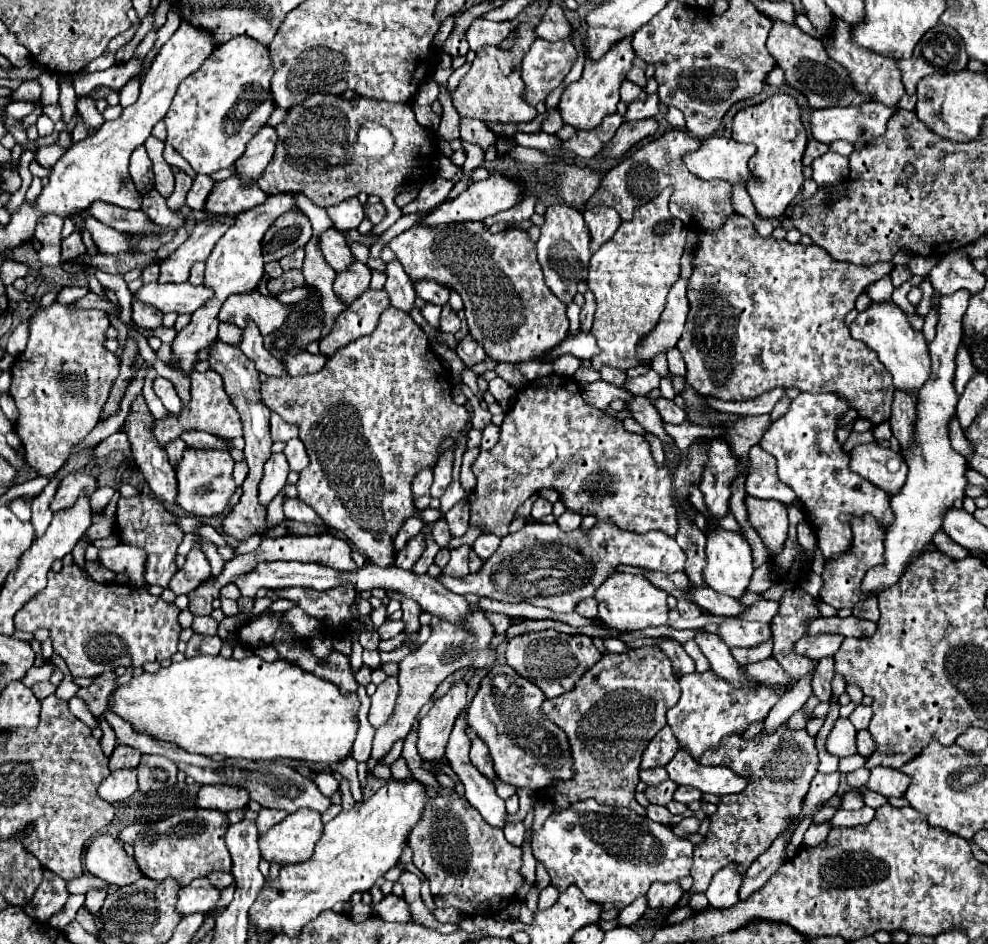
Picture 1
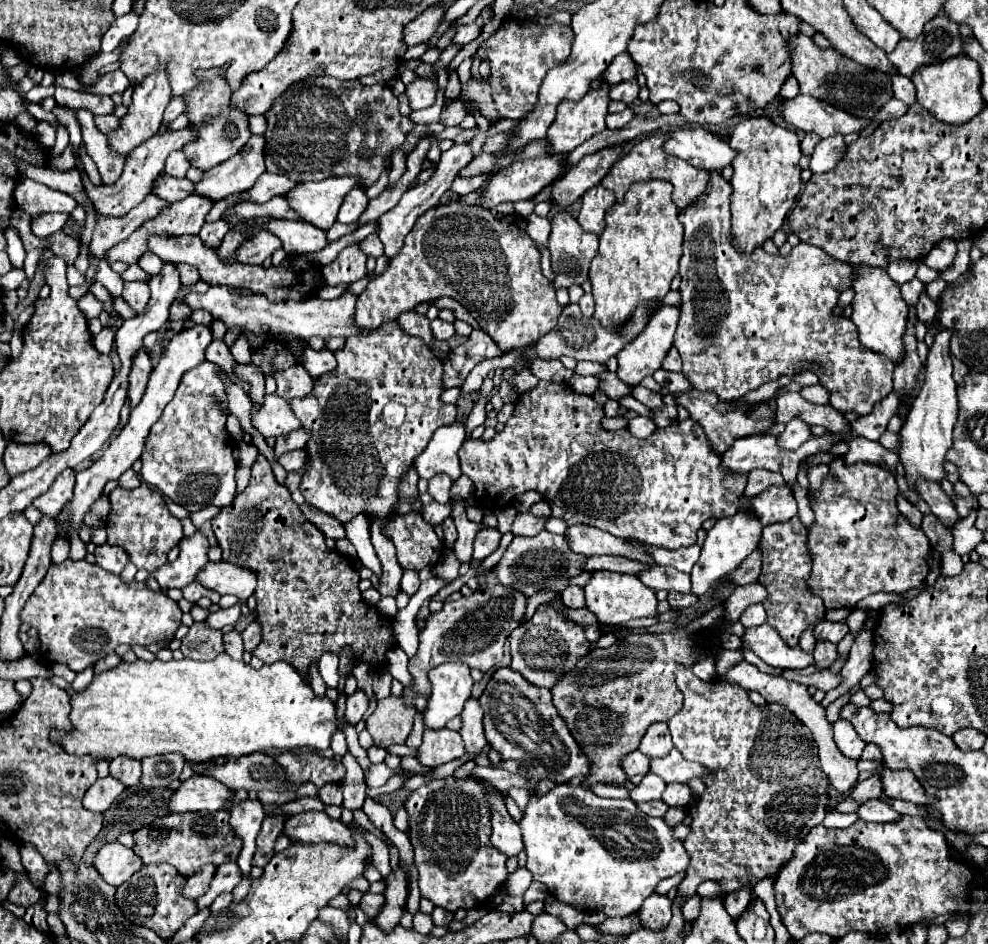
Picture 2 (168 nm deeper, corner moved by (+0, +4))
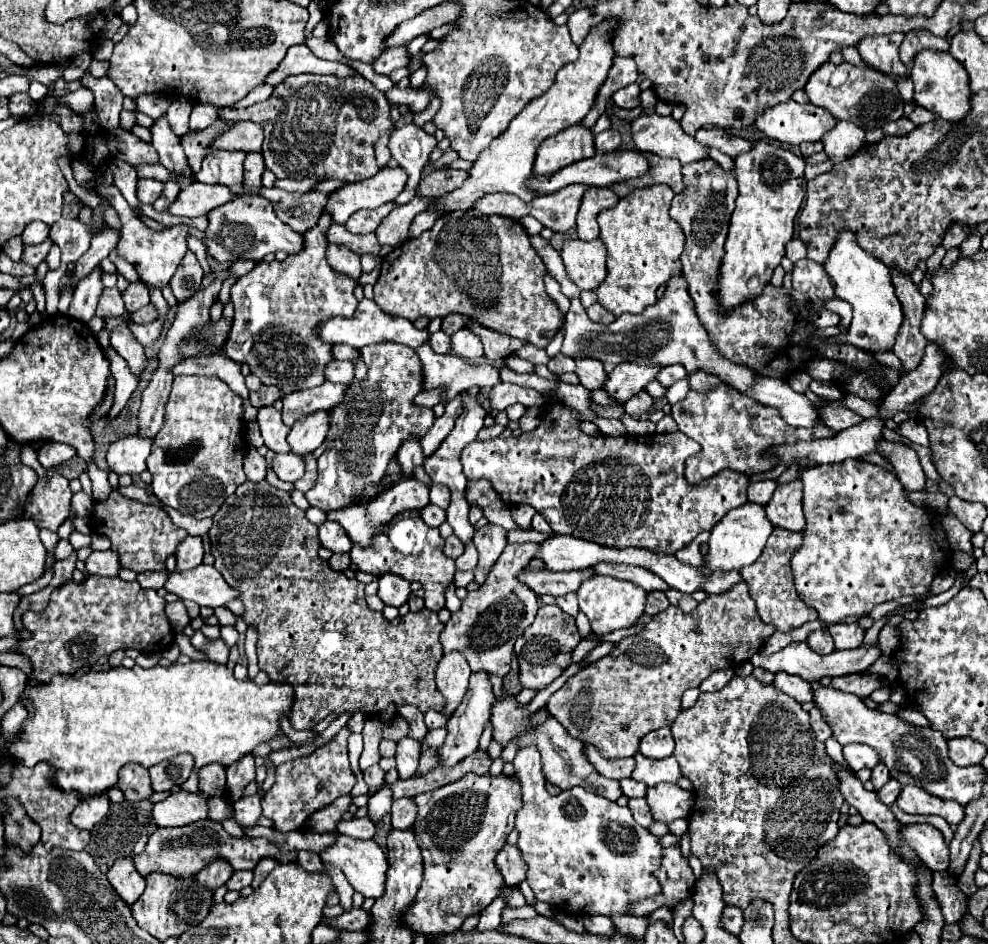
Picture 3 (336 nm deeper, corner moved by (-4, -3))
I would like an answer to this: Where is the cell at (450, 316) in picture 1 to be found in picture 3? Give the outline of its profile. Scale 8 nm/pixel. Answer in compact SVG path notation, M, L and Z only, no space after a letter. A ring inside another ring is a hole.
M435 332L431 334L431 340L429 340L431 348L435 354L449 354L451 352L451 338L445 334L445 332Z

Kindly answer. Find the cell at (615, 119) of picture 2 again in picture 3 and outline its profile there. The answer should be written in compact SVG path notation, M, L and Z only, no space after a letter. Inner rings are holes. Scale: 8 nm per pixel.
M605 130L605 132L597 134L593 140L595 140L595 152L597 154L607 154L607 152L613 152L613 150L619 148L621 134L615 132L615 130Z

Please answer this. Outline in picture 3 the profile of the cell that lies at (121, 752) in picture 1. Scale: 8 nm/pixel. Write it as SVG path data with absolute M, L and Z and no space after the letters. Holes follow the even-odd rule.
M127 764L119 772L119 784L117 786L125 794L125 800L131 800L131 802L145 800L153 794L149 772L141 764Z

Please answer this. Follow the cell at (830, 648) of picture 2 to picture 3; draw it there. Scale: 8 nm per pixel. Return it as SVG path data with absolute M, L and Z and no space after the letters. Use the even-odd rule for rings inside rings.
M815 630L815 632L811 632L811 634L807 636L805 644L807 644L813 652L817 652L817 654L831 654L831 652L835 650L833 638L831 638L829 630Z

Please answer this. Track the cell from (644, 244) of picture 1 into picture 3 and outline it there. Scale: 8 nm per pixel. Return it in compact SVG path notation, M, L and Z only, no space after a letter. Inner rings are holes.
M663 184L639 188L621 198L617 206L601 210L597 216L601 228L599 238L607 248L607 278L597 288L597 296L601 306L615 316L623 312L643 312L643 308L657 300L657 288L667 284L673 274L681 272L679 256L683 252L685 234L669 218L671 198L673 190Z

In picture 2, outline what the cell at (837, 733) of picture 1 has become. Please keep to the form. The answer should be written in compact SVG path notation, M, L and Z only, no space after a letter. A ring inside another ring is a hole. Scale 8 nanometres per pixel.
M839 719L833 723L833 731L835 731L835 743L837 743L839 751L847 757L859 759L861 751L865 747L865 741L857 735L853 725L847 719Z

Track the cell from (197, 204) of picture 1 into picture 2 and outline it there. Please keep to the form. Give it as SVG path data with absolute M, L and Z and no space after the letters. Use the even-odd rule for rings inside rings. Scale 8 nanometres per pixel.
M161 175L153 183L153 193L157 193L167 203L177 203L187 195L193 195L195 183L189 179L171 179L169 175Z

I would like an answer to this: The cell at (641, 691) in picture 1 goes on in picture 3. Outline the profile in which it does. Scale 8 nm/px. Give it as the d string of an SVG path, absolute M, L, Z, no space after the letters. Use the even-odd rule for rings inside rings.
M739 582L737 586L733 586L733 590L725 594L707 596L689 614L685 614L677 606L669 606L667 610L655 614L641 632L617 642L605 658L589 664L573 678L569 678L565 686L549 698L547 710L567 728L573 738L579 738L581 742L589 742L599 748L603 758L633 756L639 750L639 742L645 734L671 726L675 722L677 714L681 712L681 696L685 690L697 688L715 670L737 670L737 666L749 662L751 656L761 650L765 640L773 632L775 626L761 622L745 582Z

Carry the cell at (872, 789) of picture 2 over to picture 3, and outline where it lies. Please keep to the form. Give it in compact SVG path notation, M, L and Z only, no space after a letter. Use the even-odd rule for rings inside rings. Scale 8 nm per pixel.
M891 778L889 782L887 782L887 786L883 786L883 790L879 790L879 800L883 802L883 804L887 804L887 806L891 806L891 804L895 804L895 800L897 800L897 796L901 794L901 784L899 782L895 782L895 778Z

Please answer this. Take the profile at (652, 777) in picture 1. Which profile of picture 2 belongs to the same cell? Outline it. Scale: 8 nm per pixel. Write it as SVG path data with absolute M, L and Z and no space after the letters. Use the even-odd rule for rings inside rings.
M635 751L633 755L629 755L623 761L623 767L625 767L629 777L633 777L633 775L647 775L649 773L649 759L641 751Z

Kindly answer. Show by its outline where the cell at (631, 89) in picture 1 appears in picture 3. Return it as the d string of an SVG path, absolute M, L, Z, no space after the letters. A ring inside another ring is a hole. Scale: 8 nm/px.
M629 84L627 88L621 88L617 90L611 98L613 102L619 106L619 108L625 108L625 110L631 110L631 108L637 108L641 104L639 100L639 86L637 84Z

